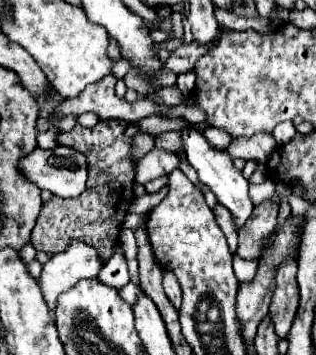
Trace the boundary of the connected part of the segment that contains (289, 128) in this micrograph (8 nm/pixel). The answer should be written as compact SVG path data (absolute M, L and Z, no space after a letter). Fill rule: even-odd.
M284 121L284 123L276 125L272 133L274 133L276 143L278 143L278 145L284 145L286 141L292 139L292 135L296 135L296 129L294 129L294 123L292 123L292 121Z

